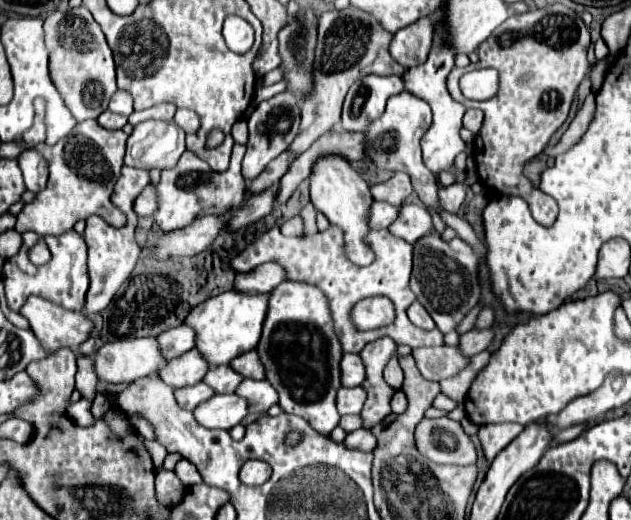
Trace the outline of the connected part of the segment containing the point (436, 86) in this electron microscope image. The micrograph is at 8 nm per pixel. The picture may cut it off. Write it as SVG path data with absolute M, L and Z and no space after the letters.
M435 32L433 38L433 48L431 54L427 58L425 64L421 64L419 68L411 68L403 74L405 80L405 90L409 90L411 94L423 98L429 102L431 110L433 110L433 126L423 134L421 138L421 148L423 148L423 162L425 166L433 172L439 174L443 170L451 172L455 168L455 156L465 150L465 142L459 136L461 130L461 118L465 114L465 106L461 102L455 102L447 90L447 76L455 66L455 54L451 52L451 48L447 48L441 40L441 34Z

